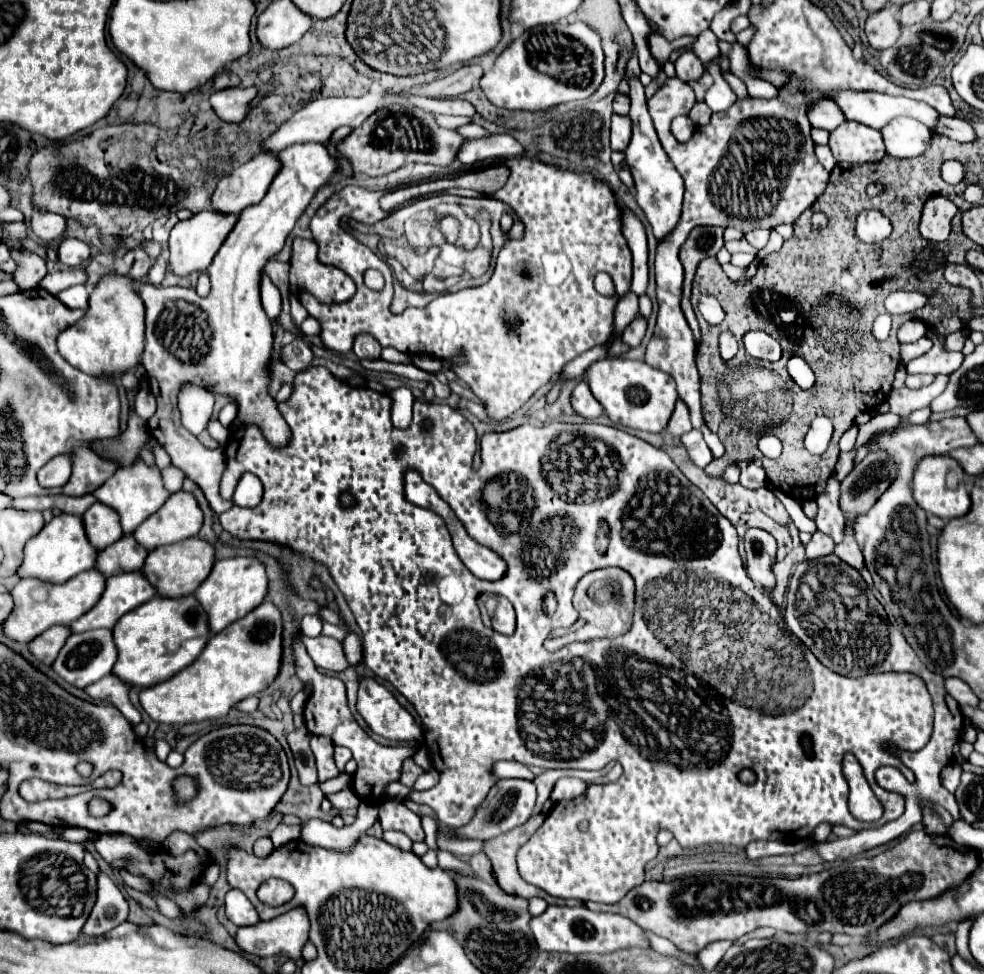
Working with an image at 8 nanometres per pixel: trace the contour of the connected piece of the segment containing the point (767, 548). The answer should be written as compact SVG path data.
M752 527L744 535L744 547L748 553L748 575L758 589L774 587L770 567L776 559L776 539L764 529Z

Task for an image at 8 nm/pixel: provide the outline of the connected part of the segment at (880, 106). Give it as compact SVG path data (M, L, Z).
M840 91L834 95L834 103L840 105L848 121L858 121L872 129L884 129L896 117L912 117L934 129L940 119L940 113L928 103L884 93Z

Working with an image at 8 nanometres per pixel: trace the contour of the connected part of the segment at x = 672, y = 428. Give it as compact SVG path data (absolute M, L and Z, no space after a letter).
M678 401L678 403L676 403L676 411L674 411L674 415L672 415L666 431L668 431L670 435L678 435L678 437L680 437L680 435L688 433L690 429L692 429L692 425L690 425L688 407L686 407L684 401Z

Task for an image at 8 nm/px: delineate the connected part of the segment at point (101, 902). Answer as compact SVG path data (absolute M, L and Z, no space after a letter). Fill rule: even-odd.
M100 871L98 873L98 899L84 925L84 933L98 935L108 933L128 917L128 903L112 879Z

